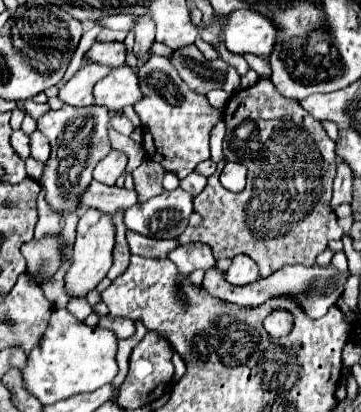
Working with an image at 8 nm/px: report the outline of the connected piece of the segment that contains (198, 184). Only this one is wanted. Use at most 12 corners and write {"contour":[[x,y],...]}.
{"contour":[[191,172],[181,180],[185,192],[199,194],[207,178]]}

